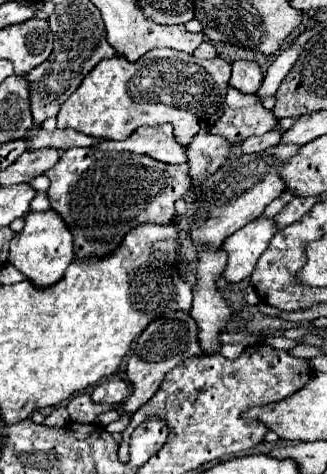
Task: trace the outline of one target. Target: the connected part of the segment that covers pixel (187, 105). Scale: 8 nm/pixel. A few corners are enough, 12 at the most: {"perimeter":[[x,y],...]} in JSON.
{"perimeter":[[169,48],[101,60],[57,128],[187,146],[223,110],[231,64]]}

